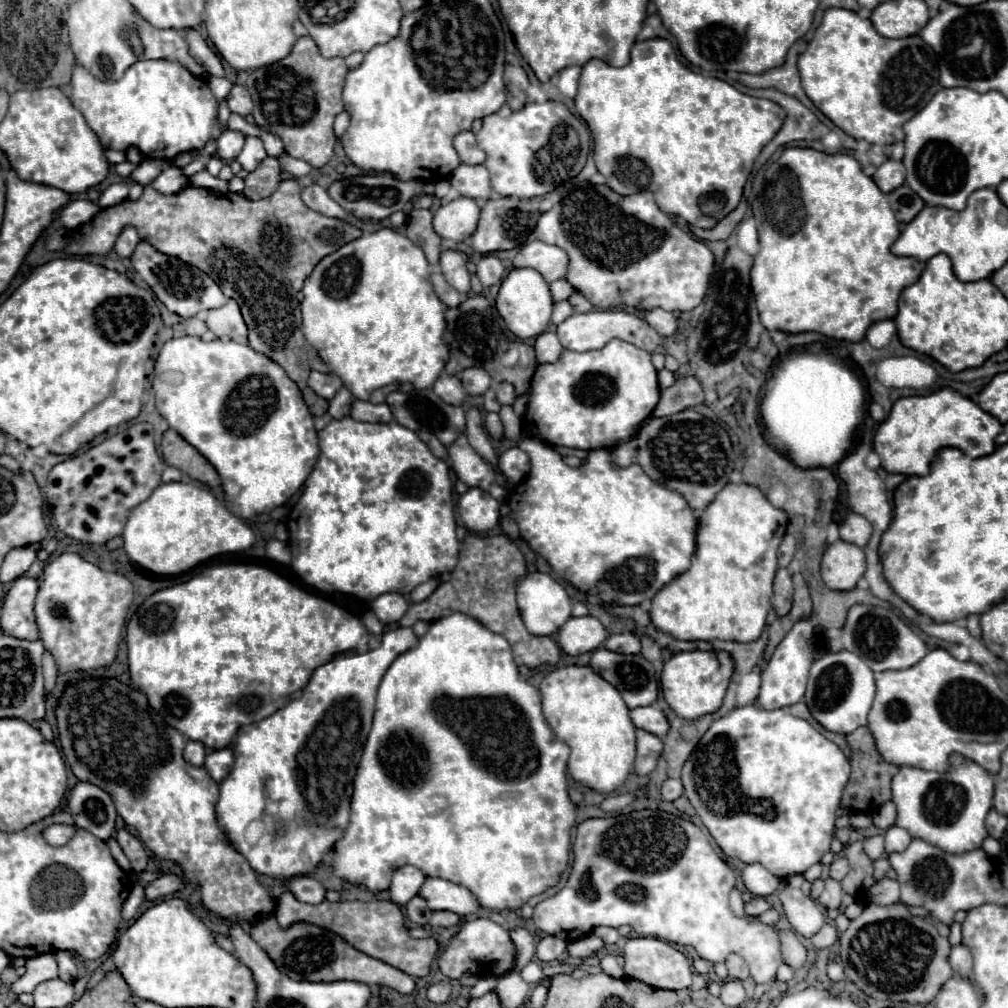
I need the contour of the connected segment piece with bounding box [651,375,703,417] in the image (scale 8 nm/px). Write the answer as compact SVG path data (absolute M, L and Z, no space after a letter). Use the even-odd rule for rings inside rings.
M685 375L679 377L671 387L661 391L661 399L651 415L653 417L673 415L687 407L695 407L699 403L703 403L703 389L691 375Z

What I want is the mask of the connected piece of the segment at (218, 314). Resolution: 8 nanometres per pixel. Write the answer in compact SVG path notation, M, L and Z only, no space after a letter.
M231 299L219 309L209 309L205 323L219 339L229 337L229 339L241 341L247 337L247 327L245 327L245 321L241 317L239 305Z

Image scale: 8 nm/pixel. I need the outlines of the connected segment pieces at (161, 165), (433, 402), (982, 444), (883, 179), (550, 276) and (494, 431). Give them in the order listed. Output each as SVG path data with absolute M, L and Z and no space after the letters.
M143 159L143 163L133 171L131 179L141 183L141 185L149 185L163 169L167 167L167 161L155 161L155 159Z
M423 389L423 391L415 391L415 393L391 393L387 397L387 405L391 405L393 417L397 419L397 423L401 423L407 429L419 431L419 429L427 429L431 433L435 433L439 437L439 441L449 447L455 437L465 433L465 411L463 407L453 407L443 403L439 397L435 397L435 393L431 389Z
M945 387L931 395L897 399L889 417L879 425L873 447L881 457L885 471L903 475L927 475L931 461L941 447L957 447L969 457L985 457L997 449L995 437L1001 431L1003 425L995 417L991 417L971 399Z
M887 159L881 167L877 167L877 173L875 173L875 183L877 187L883 191L883 193L891 193L893 189L901 187L905 183L905 169L903 169L903 163L901 161L893 161L893 159Z
M531 241L523 245L513 259L513 267L537 269L547 283L563 279L567 273L567 253L555 245L543 241Z
M487 413L487 417L485 417L485 429L489 431L489 435L493 439L501 439L503 437L503 423L501 423L497 413Z

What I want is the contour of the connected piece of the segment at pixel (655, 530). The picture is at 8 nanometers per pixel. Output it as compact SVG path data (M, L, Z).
M531 437L531 439L523 439L519 443L519 447L531 457L531 471L527 475L525 481L521 481L515 489L515 493L511 495L511 507L513 507L513 513L517 515L517 525L519 525L519 531L521 531L521 537L527 539L527 543L531 545L531 549L541 555L549 565L551 569L565 581L571 581L577 589L581 589L583 593L599 593L599 599L601 601L609 601L609 603L619 603L619 605L639 605L641 601L645 599L653 599L655 593L659 589L663 589L667 583L671 583L677 575L685 573L691 565L691 557L695 553L695 535L697 535L697 515L695 511L687 505L685 497L675 491L675 489L667 489L659 483L655 483L639 465L629 465L629 467L617 467L611 463L609 459L609 453L605 453L603 449L595 449L589 453L587 461L575 469L575 467L569 467L563 463L561 455L551 449L549 445L543 445L543 441Z

